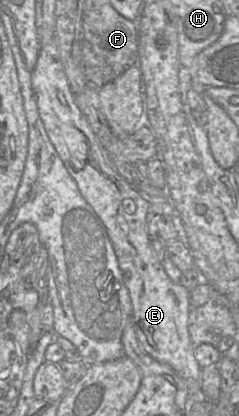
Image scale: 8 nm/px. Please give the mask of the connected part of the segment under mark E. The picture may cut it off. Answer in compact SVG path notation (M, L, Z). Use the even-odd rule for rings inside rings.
M56 40L40 48L32 72L32 88L40 119L51 143L81 195L106 228L130 293L132 320L142 347L157 361L171 366L188 383L191 398L205 399L201 391L201 367L196 361L195 346L188 331L192 309L190 291L169 278L152 248L146 228L147 213L161 214L164 221L173 222L176 213L174 206L170 202L148 202L107 163L90 124L76 104L59 58Z

